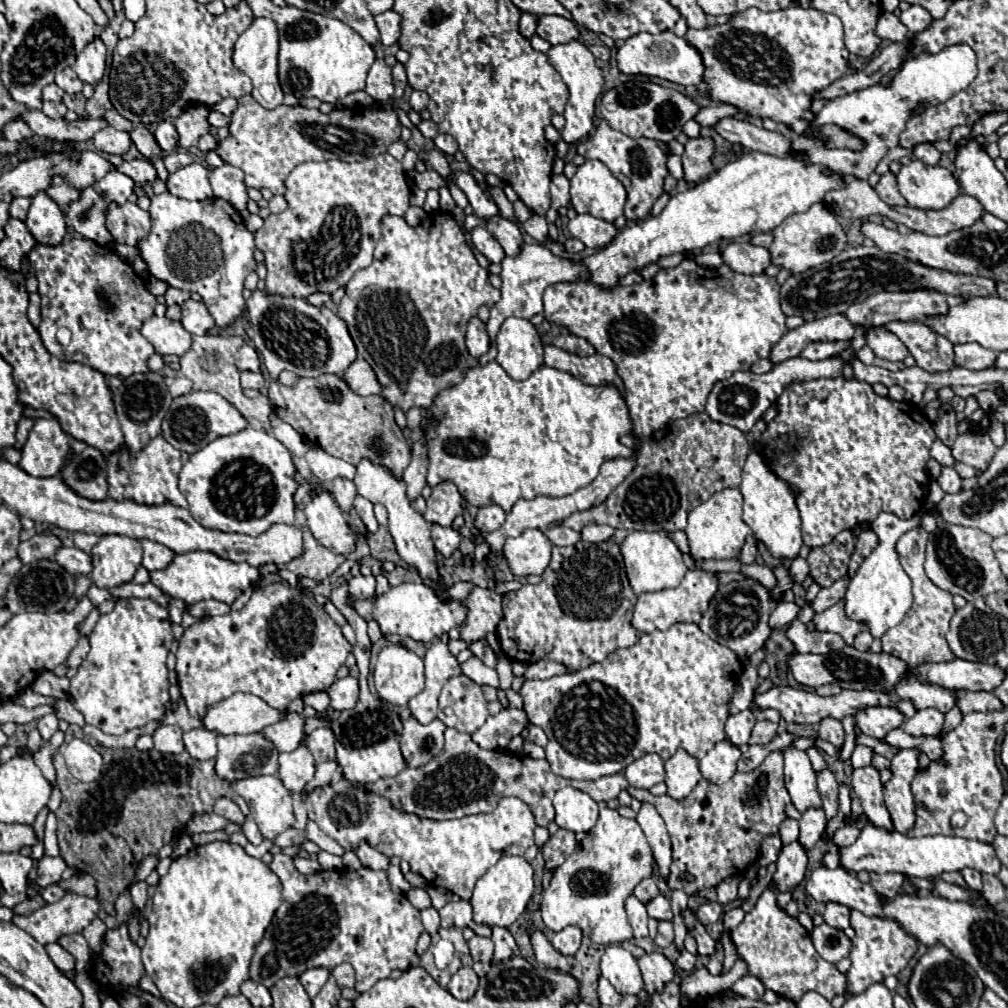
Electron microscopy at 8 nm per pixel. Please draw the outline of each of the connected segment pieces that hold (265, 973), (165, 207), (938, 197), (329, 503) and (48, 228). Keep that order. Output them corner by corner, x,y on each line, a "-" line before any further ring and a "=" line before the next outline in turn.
275,854
269,866
283,884
283,902
275,912
273,924
265,930
263,940
257,944
253,960
251,960
251,980
271,988
285,976
299,976
309,968
327,968
349,962
357,974
357,992
367,992
377,980
387,978
391,970
407,970
411,960
415,958
415,944
419,934
423,932
423,924
419,918
419,910
411,906
405,894
395,894
389,888
385,870
361,868
359,872
339,872
327,870
311,876
299,874
293,866
293,858
287,854
=
163,192
151,198
149,216
151,232
137,248
151,276
173,288
201,294
219,328
235,322
245,308
245,298
241,296
243,282
257,268
257,262
253,266
253,252
257,250
255,236
245,228
241,214
221,198
189,202
=
921,160
901,166
897,188
909,206
921,210
945,208
959,194
959,184
947,168
929,166
=
321,490
301,510
305,512
307,526
323,546
339,554
347,554
355,548
357,532
347,524
347,516
341,512
341,508
327,490
=
37,192
33,196
25,224
35,240
47,246
61,244
67,232
63,210
45,192

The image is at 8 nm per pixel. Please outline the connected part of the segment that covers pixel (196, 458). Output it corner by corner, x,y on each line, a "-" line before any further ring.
245,428
235,436
219,436
203,450
195,452
179,474
179,490
189,502
193,518
205,528
221,532
239,532
247,536
259,536
271,524
295,524
295,502
293,496
299,484
295,480
295,464
291,452
269,432

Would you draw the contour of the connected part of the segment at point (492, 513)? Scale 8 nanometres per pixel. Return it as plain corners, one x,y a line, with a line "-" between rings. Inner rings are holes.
485,506
479,508
477,516
475,516
475,528
479,532
493,532
497,528
501,528
505,522
505,512
501,506

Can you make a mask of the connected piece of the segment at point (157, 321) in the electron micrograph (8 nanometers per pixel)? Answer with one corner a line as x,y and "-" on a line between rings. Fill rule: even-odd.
151,316
143,324
141,334
153,344
155,352
161,356
165,354
183,356
191,348
191,334
181,326
181,322
169,318

